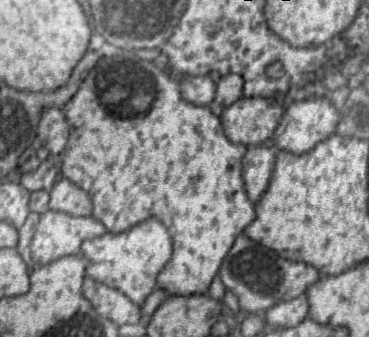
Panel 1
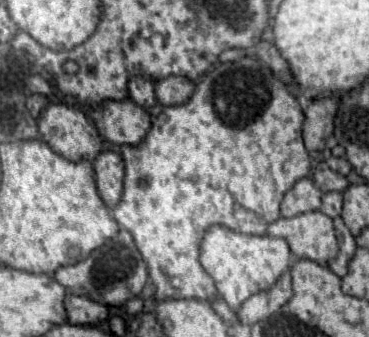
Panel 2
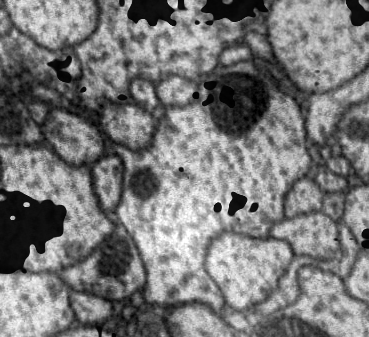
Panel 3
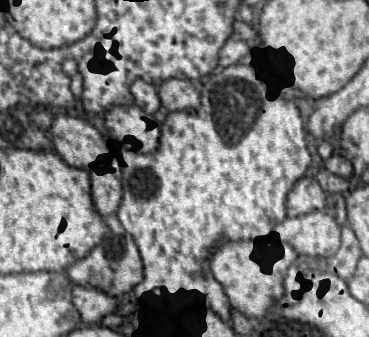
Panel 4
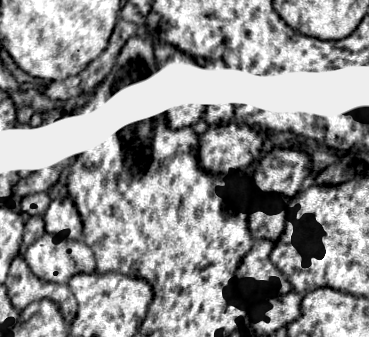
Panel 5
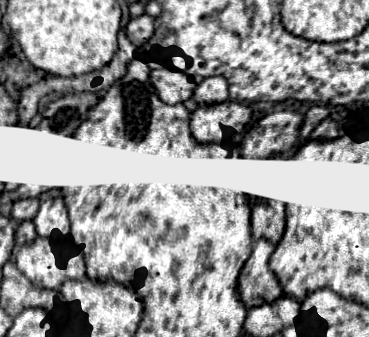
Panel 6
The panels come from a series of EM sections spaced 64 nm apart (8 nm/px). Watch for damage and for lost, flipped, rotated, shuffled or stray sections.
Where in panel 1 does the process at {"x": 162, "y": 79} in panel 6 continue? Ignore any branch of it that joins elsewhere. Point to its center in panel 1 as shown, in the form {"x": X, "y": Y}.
{"x": 198, "y": 90}

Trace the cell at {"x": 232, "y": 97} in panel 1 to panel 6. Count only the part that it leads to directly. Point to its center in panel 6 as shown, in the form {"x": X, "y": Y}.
{"x": 213, "y": 90}

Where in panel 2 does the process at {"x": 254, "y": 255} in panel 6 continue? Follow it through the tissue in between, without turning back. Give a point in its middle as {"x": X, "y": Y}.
{"x": 115, "y": 273}

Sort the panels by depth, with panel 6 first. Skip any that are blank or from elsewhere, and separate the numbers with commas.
6, 5, 4, 3, 2, 1

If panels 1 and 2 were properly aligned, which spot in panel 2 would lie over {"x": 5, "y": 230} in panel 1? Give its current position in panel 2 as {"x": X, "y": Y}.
{"x": 363, "y": 230}

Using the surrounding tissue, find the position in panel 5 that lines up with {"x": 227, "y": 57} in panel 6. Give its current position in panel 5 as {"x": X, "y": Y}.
{"x": 224, "y": 35}

